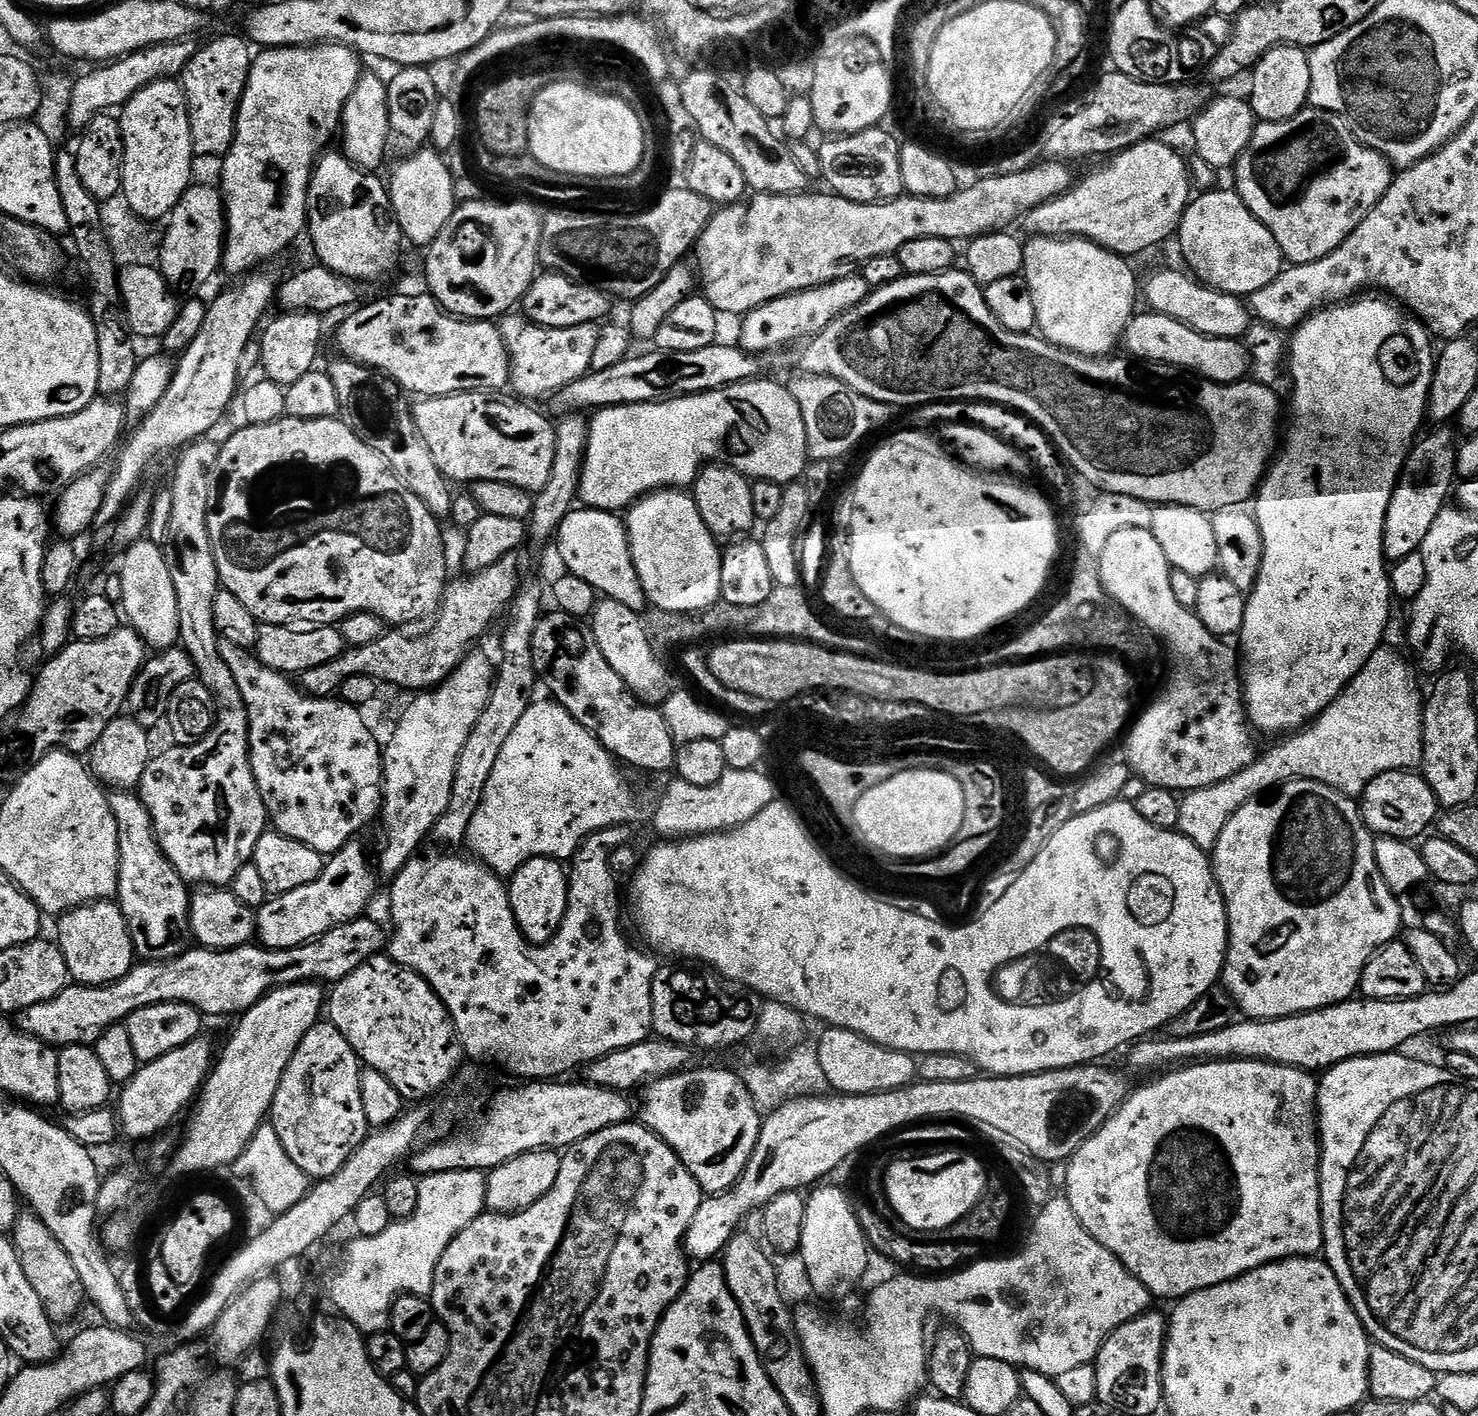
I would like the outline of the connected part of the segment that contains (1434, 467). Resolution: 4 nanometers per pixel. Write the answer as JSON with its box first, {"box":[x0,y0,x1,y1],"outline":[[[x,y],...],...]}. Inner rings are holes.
{"box":[1384,426,1458,562],"outline":[[[1436,426],[1431,430],[1429,436],[1421,435],[1413,443],[1411,452],[1408,453],[1408,460],[1404,464],[1404,471],[1400,474],[1400,481],[1390,500],[1390,510],[1386,512],[1386,526],[1384,527],[1384,558],[1389,562],[1395,562],[1406,558],[1410,554],[1419,552],[1426,534],[1430,534],[1430,526],[1434,526],[1434,518],[1449,503],[1454,492],[1454,485],[1457,483],[1456,474],[1456,450],[1458,447],[1457,433],[1451,432],[1451,427]]]}

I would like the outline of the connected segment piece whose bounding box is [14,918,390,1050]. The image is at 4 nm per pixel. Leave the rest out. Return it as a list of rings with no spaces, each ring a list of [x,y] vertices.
[[[361,918],[340,924],[334,930],[306,942],[302,946],[293,948],[266,948],[259,943],[243,944],[230,950],[214,950],[199,946],[189,947],[188,951],[169,960],[140,960],[133,963],[129,972],[118,982],[113,984],[89,984],[69,983],[54,998],[46,1002],[38,1002],[38,1006],[30,1006],[26,1010],[15,1013],[14,1023],[20,1031],[38,1038],[42,1042],[52,1045],[59,1050],[69,1048],[71,1044],[86,1044],[95,1046],[98,1038],[110,1030],[110,1026],[123,1024],[129,1016],[133,1016],[138,1010],[146,1010],[146,1006],[158,1006],[166,1002],[178,1002],[189,1004],[190,1007],[200,1011],[201,1017],[208,1016],[232,1016],[239,1017],[250,1011],[263,996],[282,986],[291,984],[306,984],[309,982],[335,982],[346,978],[346,974],[354,974],[362,962],[381,955],[385,951],[390,939],[389,933],[384,933],[384,928],[376,920]]]

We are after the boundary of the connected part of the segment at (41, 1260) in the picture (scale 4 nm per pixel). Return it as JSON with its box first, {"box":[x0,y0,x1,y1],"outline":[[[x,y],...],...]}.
{"box":[12,1211,86,1328],"outline":[[[23,1211],[12,1231],[12,1241],[22,1262],[22,1270],[26,1278],[30,1279],[31,1285],[37,1291],[43,1308],[47,1312],[52,1324],[58,1328],[70,1321],[86,1302],[84,1287],[78,1278],[78,1272],[74,1268],[73,1259],[70,1258],[62,1244],[54,1238],[54,1234],[46,1225],[31,1211]]]}

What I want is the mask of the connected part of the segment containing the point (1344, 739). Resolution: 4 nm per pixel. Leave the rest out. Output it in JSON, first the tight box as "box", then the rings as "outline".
{"box":[1178,646,1424,853],"outline":[[[1382,646],[1368,659],[1364,669],[1348,683],[1340,697],[1311,721],[1310,726],[1281,740],[1284,741],[1274,745],[1265,756],[1264,753],[1257,755],[1256,760],[1246,766],[1246,770],[1238,770],[1234,778],[1226,778],[1226,782],[1183,793],[1178,810],[1178,830],[1181,834],[1190,838],[1190,842],[1194,842],[1194,846],[1198,846],[1203,852],[1211,853],[1222,830],[1226,830],[1226,822],[1230,822],[1230,818],[1234,818],[1234,814],[1238,814],[1238,810],[1242,810],[1246,802],[1271,793],[1289,780],[1322,782],[1342,794],[1359,798],[1363,796],[1366,786],[1370,786],[1370,782],[1378,778],[1378,774],[1419,769],[1424,758],[1422,692],[1420,696],[1407,662],[1398,653],[1391,652],[1388,646]]]}

